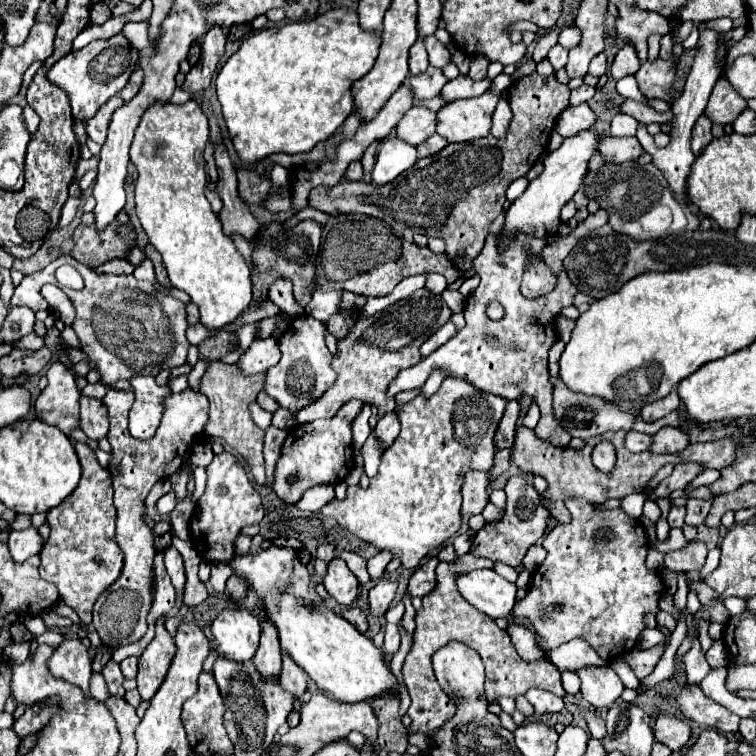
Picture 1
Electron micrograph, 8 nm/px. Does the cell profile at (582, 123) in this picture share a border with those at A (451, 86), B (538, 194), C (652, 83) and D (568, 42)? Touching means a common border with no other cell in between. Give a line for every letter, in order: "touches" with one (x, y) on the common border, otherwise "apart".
A: apart
B: touches (577, 132)
C: apart
D: apart

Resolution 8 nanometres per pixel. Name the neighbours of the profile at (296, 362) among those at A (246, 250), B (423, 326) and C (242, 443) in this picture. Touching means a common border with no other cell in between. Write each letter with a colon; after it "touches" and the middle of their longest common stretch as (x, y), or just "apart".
A: apart
B: touches (326, 391)
C: touches (264, 381)

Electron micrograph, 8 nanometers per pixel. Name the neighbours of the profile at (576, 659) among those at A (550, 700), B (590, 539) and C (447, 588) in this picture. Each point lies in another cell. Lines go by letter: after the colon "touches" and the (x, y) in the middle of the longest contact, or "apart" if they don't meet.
A: apart
B: touches (587, 643)
C: touches (552, 663)

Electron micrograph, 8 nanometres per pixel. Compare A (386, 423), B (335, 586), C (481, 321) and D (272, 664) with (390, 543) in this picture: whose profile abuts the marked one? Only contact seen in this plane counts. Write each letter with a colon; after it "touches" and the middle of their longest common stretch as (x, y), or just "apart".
A: touches (399, 430)
B: apart
C: touches (478, 387)
D: apart

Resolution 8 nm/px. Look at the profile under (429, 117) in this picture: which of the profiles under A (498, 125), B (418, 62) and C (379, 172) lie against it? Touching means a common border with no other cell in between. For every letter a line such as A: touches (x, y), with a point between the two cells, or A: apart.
A: apart
B: apart
C: touches (404, 140)

